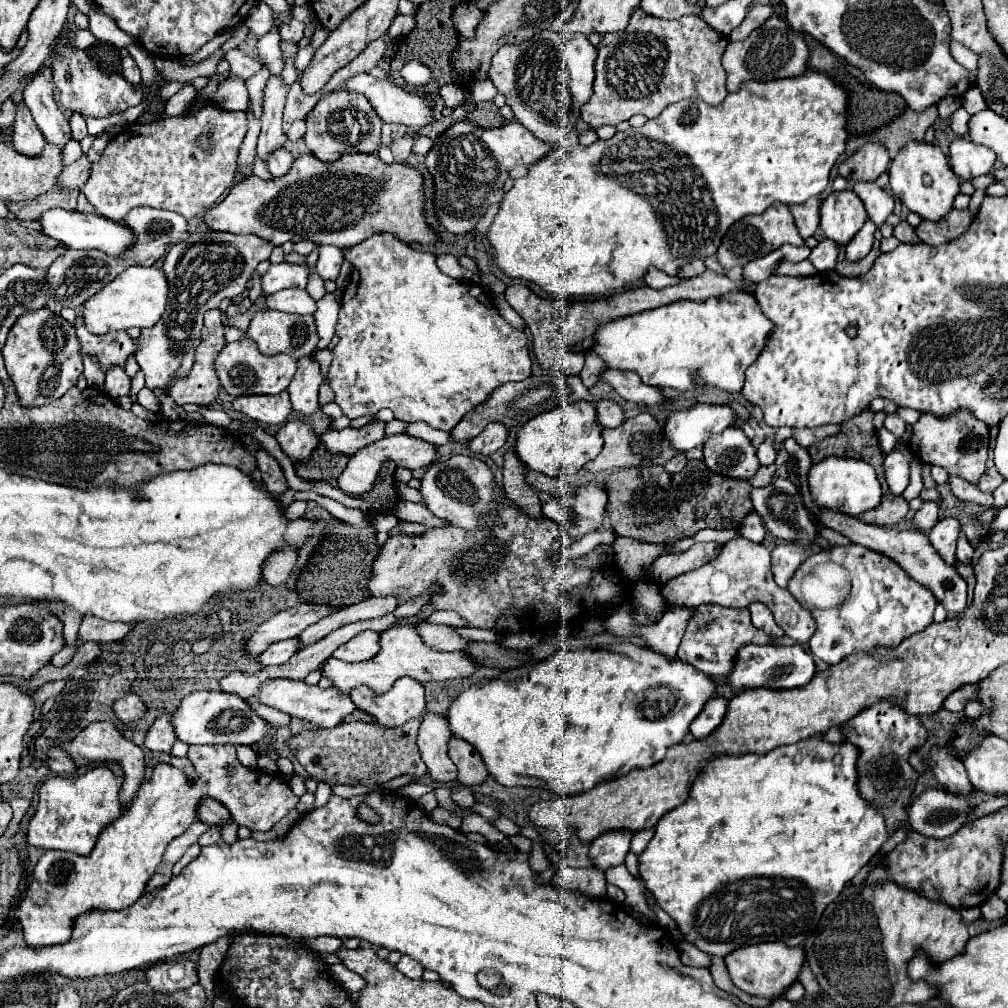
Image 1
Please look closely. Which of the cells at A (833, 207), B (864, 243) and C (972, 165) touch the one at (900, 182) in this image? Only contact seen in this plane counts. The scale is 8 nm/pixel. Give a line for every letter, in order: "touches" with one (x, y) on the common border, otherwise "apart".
A: apart
B: apart
C: touches (952, 170)

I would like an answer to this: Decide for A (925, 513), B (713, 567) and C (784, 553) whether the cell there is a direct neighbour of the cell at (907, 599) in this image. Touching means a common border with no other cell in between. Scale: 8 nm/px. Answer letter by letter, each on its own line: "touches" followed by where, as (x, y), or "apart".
A: apart
B: touches (808, 611)
C: touches (799, 565)

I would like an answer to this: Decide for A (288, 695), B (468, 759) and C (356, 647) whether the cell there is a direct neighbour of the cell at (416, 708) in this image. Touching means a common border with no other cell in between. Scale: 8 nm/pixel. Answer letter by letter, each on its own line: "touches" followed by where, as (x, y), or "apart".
A: touches (352, 701)
B: apart
C: apart

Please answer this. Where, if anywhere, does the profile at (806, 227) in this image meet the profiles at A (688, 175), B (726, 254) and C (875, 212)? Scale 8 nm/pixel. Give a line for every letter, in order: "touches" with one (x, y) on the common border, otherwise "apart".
A: touches (805, 201)
B: touches (795, 223)
C: apart

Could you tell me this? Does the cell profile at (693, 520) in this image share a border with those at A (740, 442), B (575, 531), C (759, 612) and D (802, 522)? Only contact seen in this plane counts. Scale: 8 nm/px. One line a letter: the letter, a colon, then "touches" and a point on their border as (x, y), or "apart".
A: touches (721, 474)
B: touches (607, 501)
C: apart
D: touches (751, 499)

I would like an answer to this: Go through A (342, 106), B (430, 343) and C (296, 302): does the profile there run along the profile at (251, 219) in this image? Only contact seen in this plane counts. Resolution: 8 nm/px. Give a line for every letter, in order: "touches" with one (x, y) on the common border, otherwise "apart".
A: touches (340, 156)
B: touches (376, 234)
C: apart

